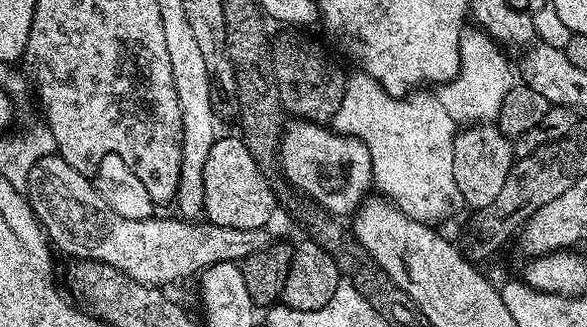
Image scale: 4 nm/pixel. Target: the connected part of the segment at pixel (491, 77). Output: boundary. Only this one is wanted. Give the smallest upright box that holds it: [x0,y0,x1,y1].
[435,25,514,125]

